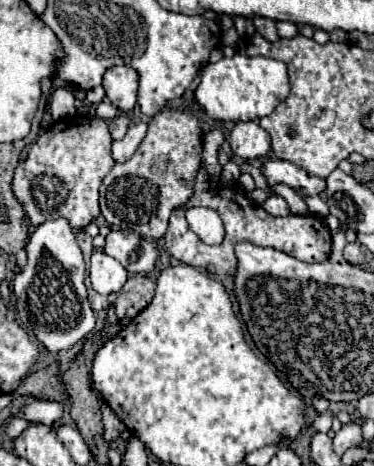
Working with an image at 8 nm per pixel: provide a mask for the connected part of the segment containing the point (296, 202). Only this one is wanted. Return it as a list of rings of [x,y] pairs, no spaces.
[[[271,186],[271,188],[289,202],[293,214],[297,214],[297,216],[309,216],[309,208],[307,208],[305,198],[301,194],[297,194],[295,190],[289,190],[289,186]]]

